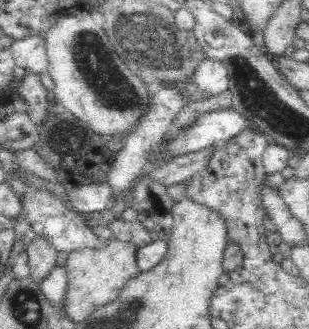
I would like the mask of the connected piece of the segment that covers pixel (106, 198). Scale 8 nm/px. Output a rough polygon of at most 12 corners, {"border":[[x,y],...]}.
{"border":[[108,181],[67,192],[83,213],[111,210],[116,197]]}

